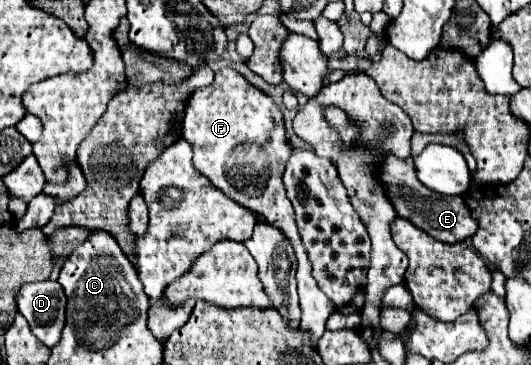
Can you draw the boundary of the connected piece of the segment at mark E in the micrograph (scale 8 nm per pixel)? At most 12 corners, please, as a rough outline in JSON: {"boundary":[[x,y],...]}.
{"boundary":[[386,156],[380,180],[396,214],[456,244],[478,222],[462,196],[440,196],[410,162]]}

